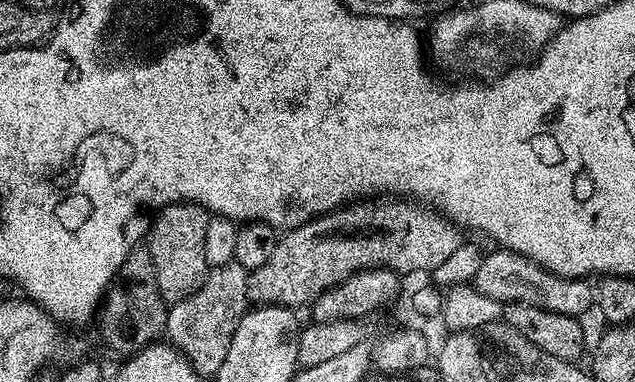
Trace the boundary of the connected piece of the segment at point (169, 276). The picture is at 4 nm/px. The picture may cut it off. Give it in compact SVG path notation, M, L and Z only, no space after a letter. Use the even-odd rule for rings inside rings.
M167 204L154 213L145 237L145 246L151 255L157 286L168 302L184 300L203 285L209 271L205 262L205 229L212 213L199 204Z

